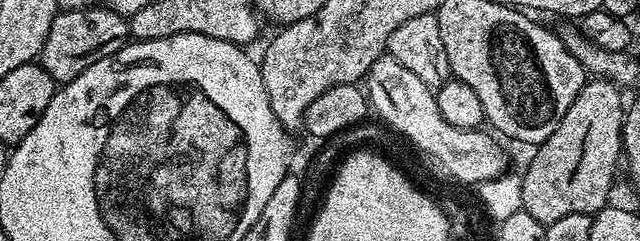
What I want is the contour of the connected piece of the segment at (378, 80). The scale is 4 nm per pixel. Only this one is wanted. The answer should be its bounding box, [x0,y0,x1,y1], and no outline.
[364,55,507,185]

